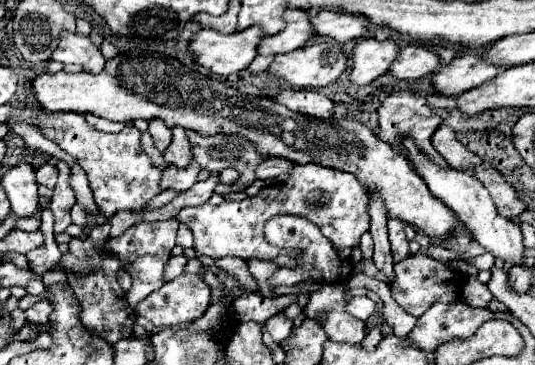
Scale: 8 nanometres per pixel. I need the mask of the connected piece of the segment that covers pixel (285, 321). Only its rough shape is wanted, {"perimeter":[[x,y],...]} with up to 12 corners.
{"perimeter":[[283,313],[267,321],[267,331],[281,343],[291,335],[293,321]]}

